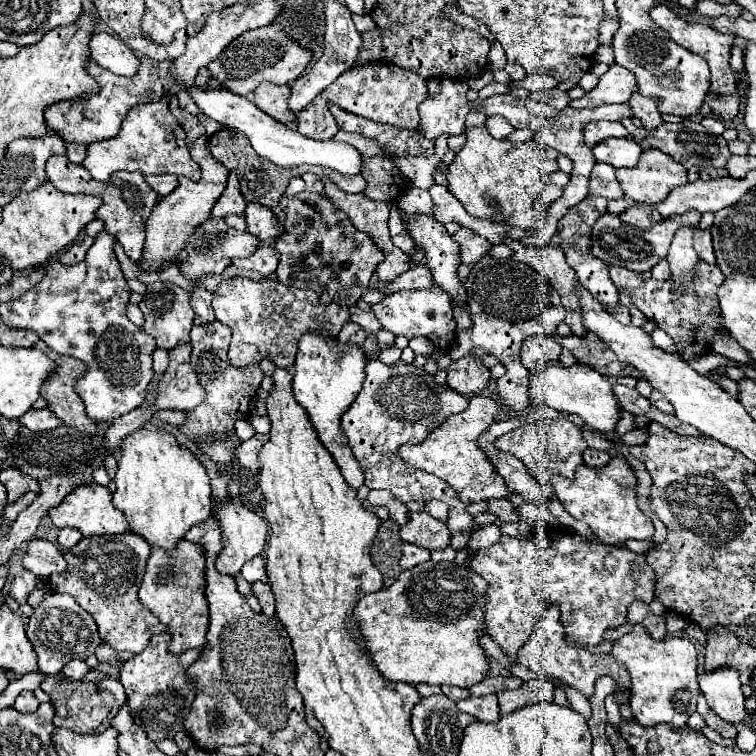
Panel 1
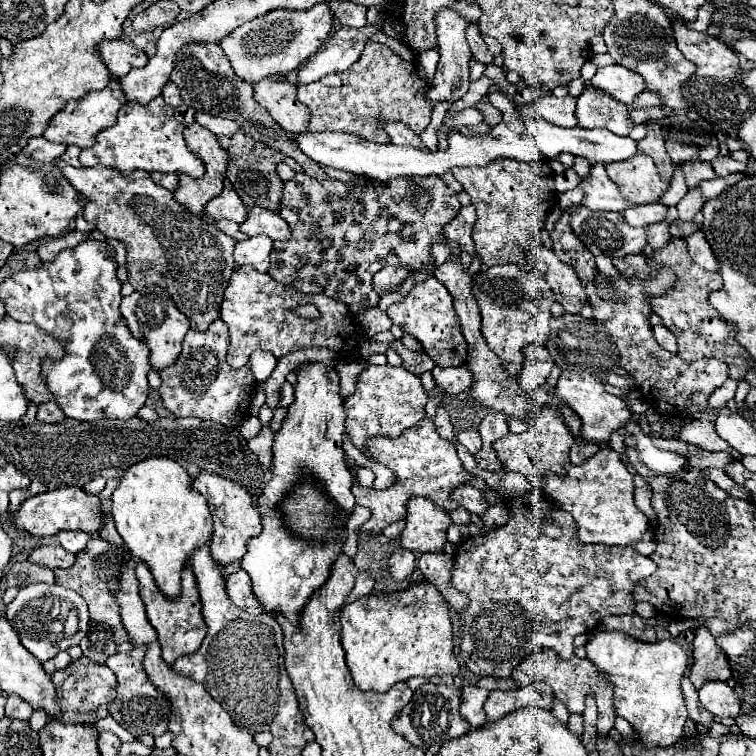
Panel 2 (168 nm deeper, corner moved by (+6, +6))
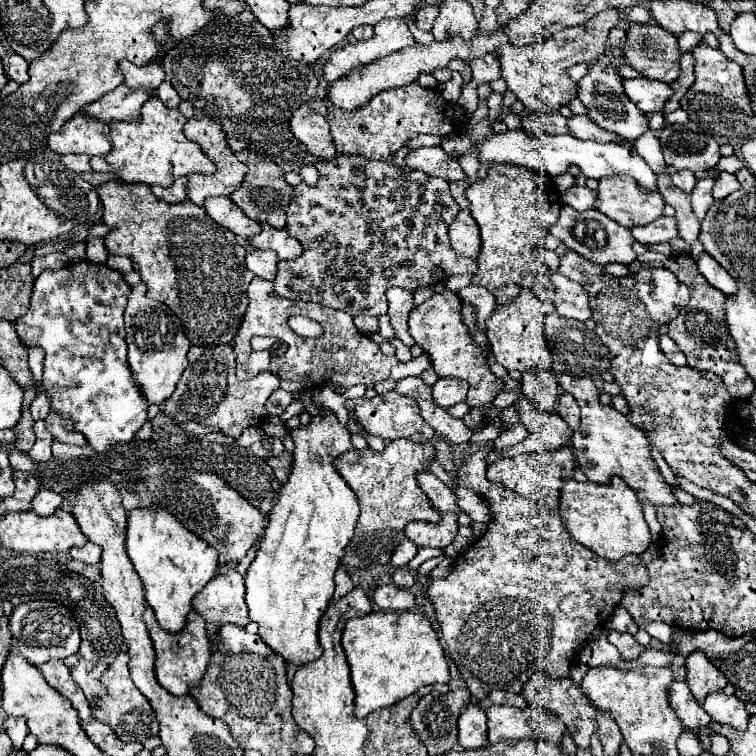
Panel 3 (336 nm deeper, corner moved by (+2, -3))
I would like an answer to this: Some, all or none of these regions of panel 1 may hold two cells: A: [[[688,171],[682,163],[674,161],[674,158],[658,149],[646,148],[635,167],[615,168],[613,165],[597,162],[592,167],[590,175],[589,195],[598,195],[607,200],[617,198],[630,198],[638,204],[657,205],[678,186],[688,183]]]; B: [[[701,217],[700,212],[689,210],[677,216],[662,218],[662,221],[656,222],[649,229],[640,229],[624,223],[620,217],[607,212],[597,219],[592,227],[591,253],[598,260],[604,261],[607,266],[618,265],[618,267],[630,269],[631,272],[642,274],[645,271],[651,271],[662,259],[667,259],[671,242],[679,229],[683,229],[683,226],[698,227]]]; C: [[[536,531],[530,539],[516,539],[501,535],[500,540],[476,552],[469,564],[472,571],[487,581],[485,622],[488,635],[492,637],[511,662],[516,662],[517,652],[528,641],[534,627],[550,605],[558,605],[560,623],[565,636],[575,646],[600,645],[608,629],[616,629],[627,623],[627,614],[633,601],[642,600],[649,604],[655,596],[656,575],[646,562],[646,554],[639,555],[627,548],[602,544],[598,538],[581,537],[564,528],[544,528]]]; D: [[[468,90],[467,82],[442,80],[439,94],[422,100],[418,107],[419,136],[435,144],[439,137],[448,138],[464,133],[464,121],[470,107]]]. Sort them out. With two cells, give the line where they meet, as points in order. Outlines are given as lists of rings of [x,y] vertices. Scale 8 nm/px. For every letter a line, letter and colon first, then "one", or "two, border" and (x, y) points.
A: two, border (617, 168), (615, 176), (625, 197)
B: one
C: one
D: one

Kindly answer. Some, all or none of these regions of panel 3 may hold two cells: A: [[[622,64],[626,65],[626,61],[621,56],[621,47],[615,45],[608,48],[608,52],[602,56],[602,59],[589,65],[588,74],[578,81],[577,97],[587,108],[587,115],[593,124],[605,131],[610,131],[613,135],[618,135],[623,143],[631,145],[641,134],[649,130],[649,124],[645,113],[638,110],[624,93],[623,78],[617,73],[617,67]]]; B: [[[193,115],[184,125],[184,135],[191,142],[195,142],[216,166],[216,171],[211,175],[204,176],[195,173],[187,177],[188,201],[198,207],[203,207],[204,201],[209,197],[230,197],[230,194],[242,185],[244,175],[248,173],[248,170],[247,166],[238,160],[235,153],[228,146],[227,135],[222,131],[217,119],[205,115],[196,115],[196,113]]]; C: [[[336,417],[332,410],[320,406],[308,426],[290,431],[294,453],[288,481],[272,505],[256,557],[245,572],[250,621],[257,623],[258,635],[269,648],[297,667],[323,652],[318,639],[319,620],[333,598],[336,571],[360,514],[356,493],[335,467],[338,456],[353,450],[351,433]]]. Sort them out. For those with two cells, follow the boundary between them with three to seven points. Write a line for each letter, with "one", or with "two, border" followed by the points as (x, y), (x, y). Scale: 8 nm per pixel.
A: one
B: one
C: one

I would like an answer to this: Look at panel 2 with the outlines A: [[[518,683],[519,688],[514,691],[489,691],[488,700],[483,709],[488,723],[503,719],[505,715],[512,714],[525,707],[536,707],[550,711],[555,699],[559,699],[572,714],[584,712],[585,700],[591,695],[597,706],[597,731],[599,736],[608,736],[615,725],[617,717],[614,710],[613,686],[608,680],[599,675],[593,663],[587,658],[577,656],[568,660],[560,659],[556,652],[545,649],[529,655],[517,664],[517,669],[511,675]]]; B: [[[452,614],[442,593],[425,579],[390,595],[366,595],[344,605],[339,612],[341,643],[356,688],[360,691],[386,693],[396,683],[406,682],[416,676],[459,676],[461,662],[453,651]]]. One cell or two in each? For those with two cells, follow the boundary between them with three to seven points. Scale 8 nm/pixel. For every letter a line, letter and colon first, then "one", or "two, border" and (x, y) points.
A: two, border (519, 686), (542, 681), (550, 687), (555, 698)
B: one

